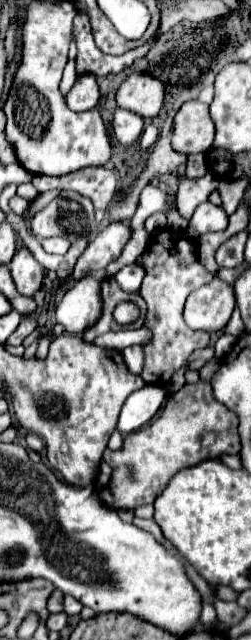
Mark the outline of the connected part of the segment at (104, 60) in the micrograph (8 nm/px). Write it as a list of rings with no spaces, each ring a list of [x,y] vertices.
[[[76,16],[74,20],[74,36],[78,44],[78,74],[94,74],[94,76],[106,76],[106,74],[118,74],[124,68],[132,66],[136,58],[146,56],[146,52],[154,46],[156,34],[150,36],[150,40],[122,56],[108,56],[104,54],[94,42],[92,42],[92,28],[90,28],[90,18],[88,16]]]

